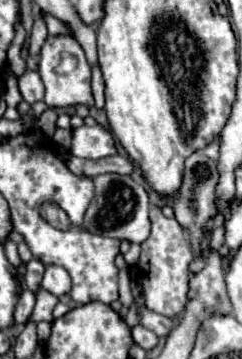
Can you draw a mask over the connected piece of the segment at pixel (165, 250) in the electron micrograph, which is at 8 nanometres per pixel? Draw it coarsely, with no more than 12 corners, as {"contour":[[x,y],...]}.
{"contour":[[151,207],[137,279],[145,307],[185,307],[193,253],[175,219]]}

